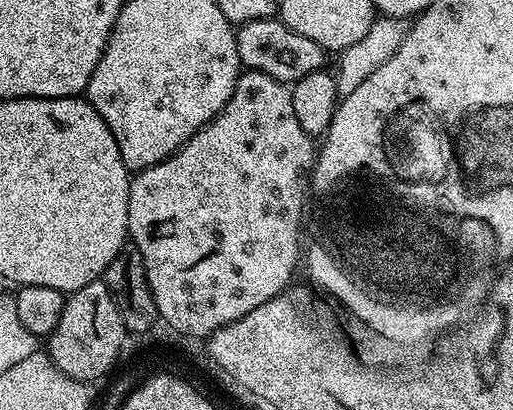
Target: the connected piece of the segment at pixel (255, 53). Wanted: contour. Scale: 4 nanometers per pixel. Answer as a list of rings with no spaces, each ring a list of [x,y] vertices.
[[[274,17],[256,19],[237,26],[234,38],[236,51],[247,70],[255,69],[264,75],[272,75],[272,79],[283,83],[304,79],[304,75],[312,75],[327,64],[328,53],[320,47],[320,43],[312,43],[312,39],[292,31],[292,27]]]

